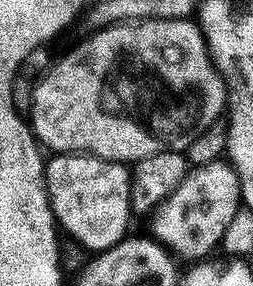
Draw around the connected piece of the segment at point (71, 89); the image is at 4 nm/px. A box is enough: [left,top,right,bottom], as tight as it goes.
[28,19,227,166]

